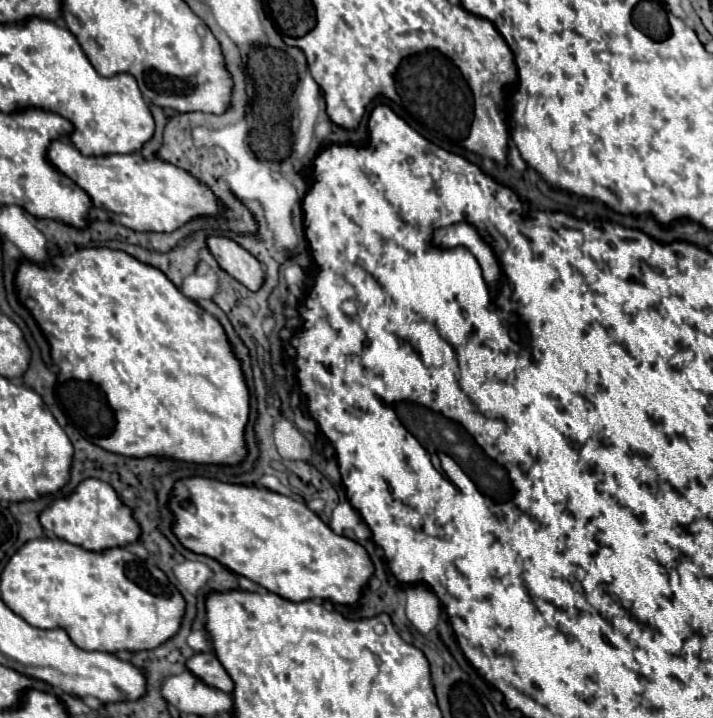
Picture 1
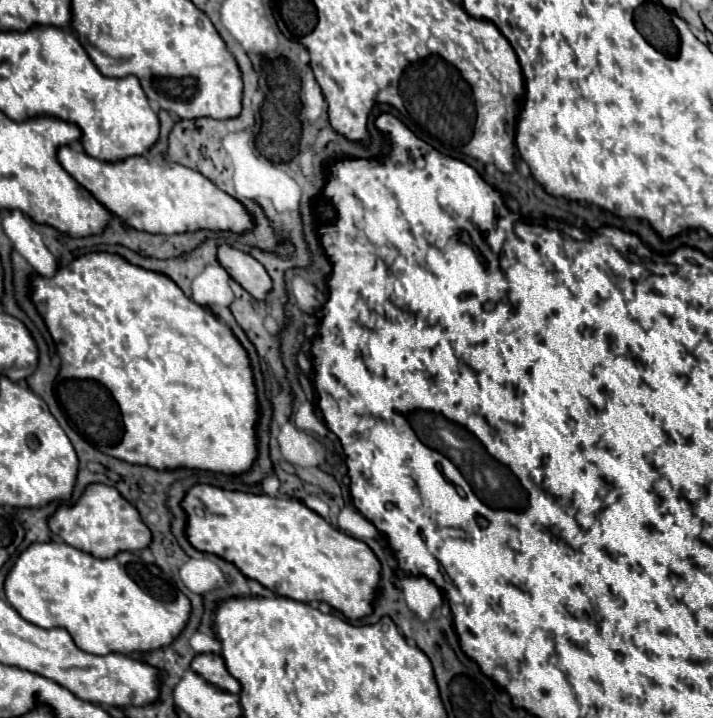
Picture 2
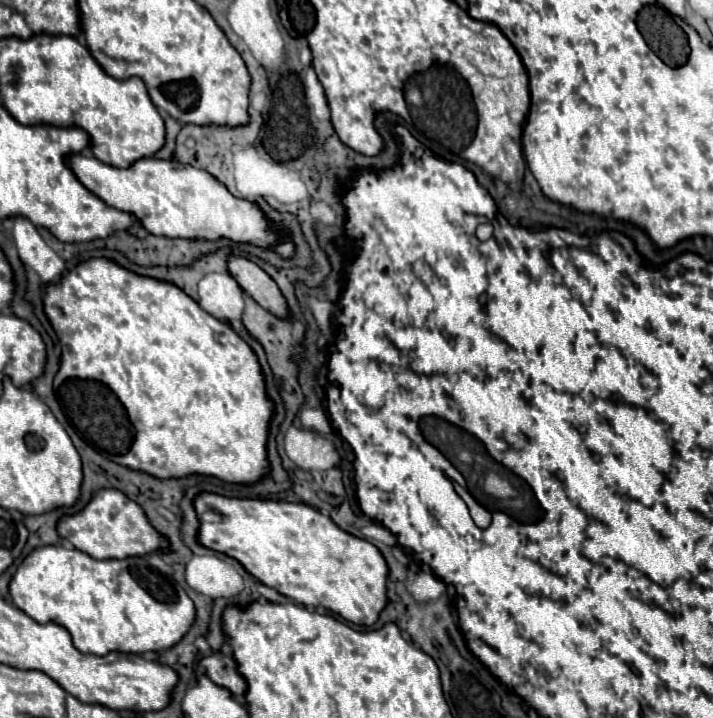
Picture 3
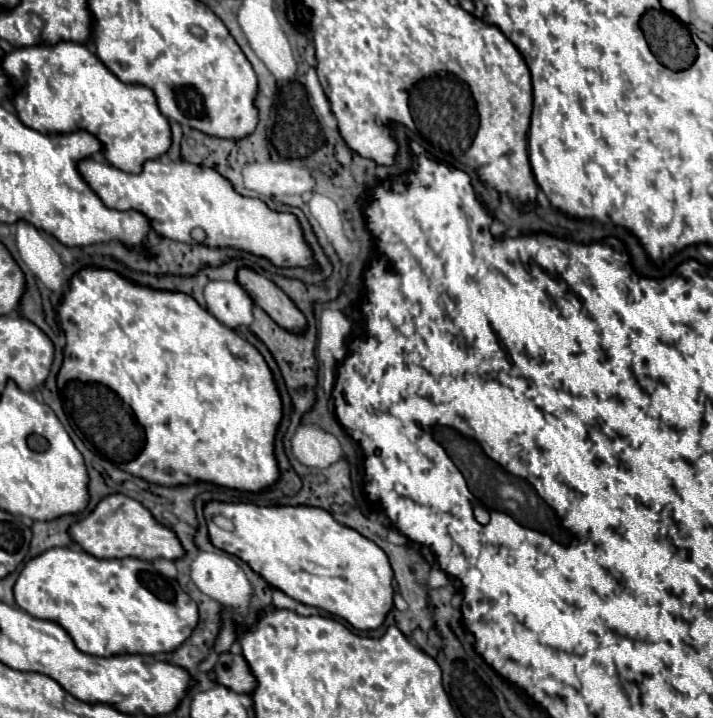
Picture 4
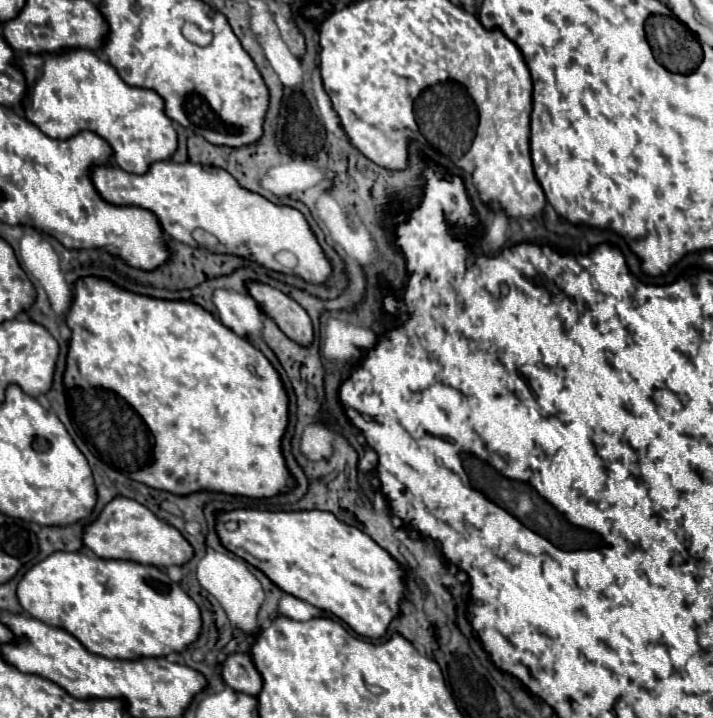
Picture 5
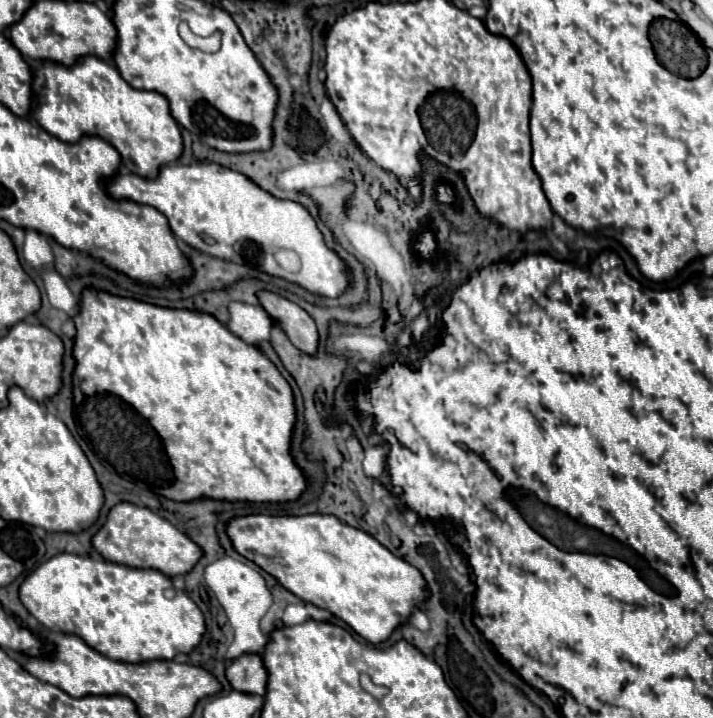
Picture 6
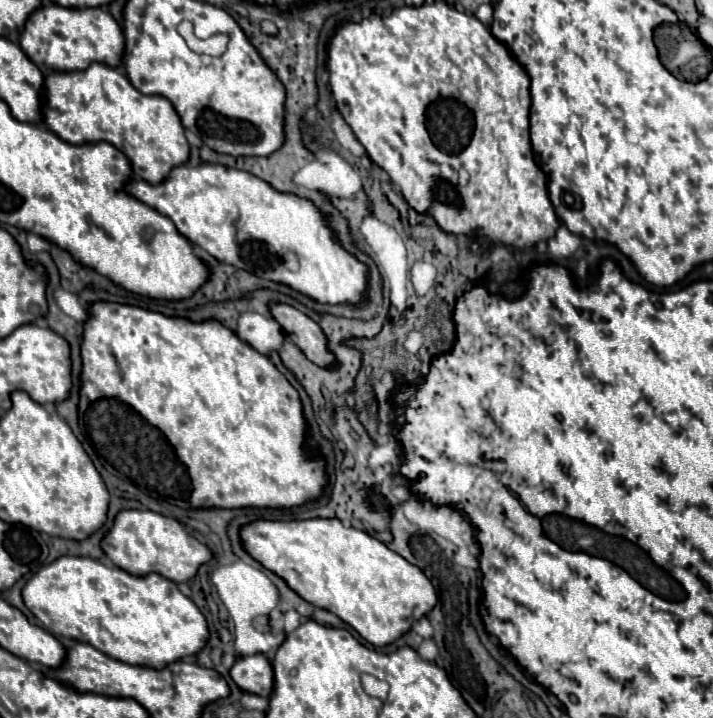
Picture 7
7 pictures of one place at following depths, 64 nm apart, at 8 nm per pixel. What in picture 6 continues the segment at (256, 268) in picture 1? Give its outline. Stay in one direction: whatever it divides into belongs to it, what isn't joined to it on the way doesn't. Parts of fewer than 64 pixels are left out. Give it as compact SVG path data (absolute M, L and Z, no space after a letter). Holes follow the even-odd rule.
M260 290L256 296L258 296L262 308L286 332L286 336L290 338L290 342L296 348L300 348L306 354L316 352L316 348L318 348L318 332L316 332L314 320L308 316L306 310L302 310L298 304L290 302L288 298L280 296L276 292Z

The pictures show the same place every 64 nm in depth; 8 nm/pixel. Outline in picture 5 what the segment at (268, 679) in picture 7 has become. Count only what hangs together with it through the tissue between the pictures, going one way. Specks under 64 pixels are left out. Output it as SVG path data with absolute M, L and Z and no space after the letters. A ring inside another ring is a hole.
M234 652L226 656L226 660L222 662L222 678L236 692L256 696L262 688L262 678L248 654Z

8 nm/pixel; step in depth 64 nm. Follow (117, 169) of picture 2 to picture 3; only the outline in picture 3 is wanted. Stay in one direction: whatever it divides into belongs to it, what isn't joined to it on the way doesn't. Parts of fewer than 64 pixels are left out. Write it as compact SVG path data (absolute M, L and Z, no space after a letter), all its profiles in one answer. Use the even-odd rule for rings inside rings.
M82 152L68 154L66 164L90 192L94 192L108 206L132 214L150 234L206 240L224 236L234 242L274 246L282 256L290 256L294 252L290 242L280 242L272 234L268 220L256 204L232 196L214 176L194 166L186 166L174 160L140 158L128 168L116 168Z

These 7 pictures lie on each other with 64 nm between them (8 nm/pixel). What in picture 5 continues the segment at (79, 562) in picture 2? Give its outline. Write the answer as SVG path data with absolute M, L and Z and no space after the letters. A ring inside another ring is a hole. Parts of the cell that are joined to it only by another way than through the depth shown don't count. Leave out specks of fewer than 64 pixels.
M52 552L34 564L18 582L18 602L30 616L70 632L86 650L104 658L134 660L182 652L198 638L202 626L196 602L164 570L132 560L102 560L88 552Z

